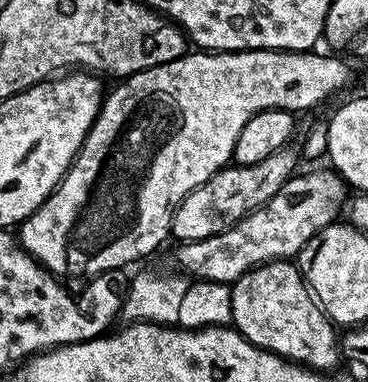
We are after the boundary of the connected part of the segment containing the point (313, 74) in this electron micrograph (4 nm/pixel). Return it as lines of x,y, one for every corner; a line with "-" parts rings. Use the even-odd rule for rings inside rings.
252,48
248,52
210,52
207,50
192,50
183,56
179,56
174,62
166,62
162,66
150,66
150,70
135,72
132,76
123,77
120,84
112,93
103,97
100,105
100,113
96,115
96,121
90,126
86,134
84,144
80,153
76,155
72,165
68,167
68,173
60,179
49,196
38,206
38,210
31,212
19,225
18,239
21,248
29,256
48,269
53,276
65,278
64,276
85,276
91,278
99,276
101,272
114,272
123,269
124,264
132,264
143,256
148,256
164,239
169,239
172,230
172,216
178,205
189,196
198,186
202,186
212,177
215,172
220,171
232,160
232,151
238,142
238,134
242,134
242,126
254,118
254,114
265,112
271,108
284,108
287,112
301,114
307,108
326,99
334,92
340,92
348,84
352,72
344,60
339,60
339,55
319,56
319,51
309,50
306,52
277,52
275,48

